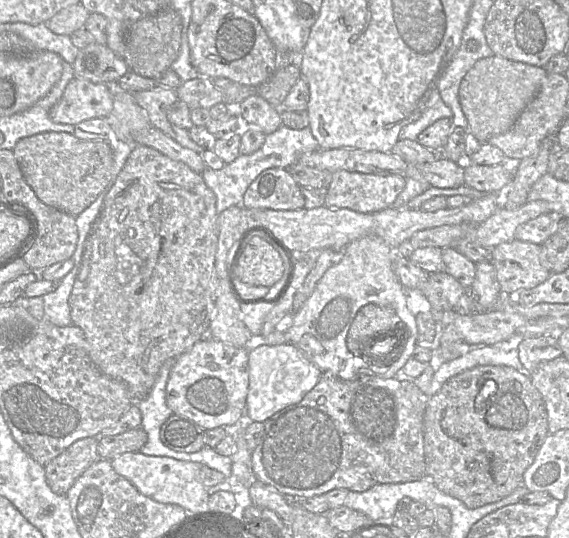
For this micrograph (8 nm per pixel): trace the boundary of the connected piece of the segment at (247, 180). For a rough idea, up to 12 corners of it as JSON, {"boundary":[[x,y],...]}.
{"boundary":[[282,125],[260,149],[202,177],[218,214],[242,206],[266,169],[287,168],[321,149],[310,127]]}

